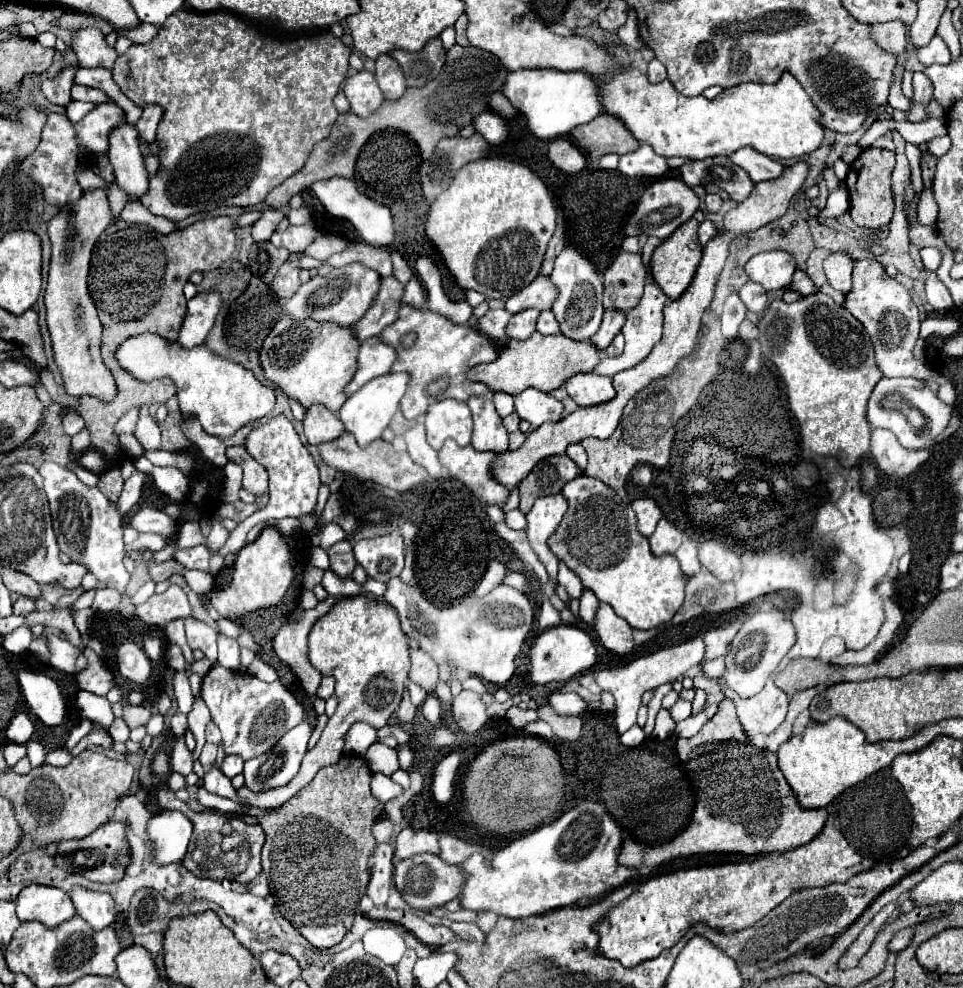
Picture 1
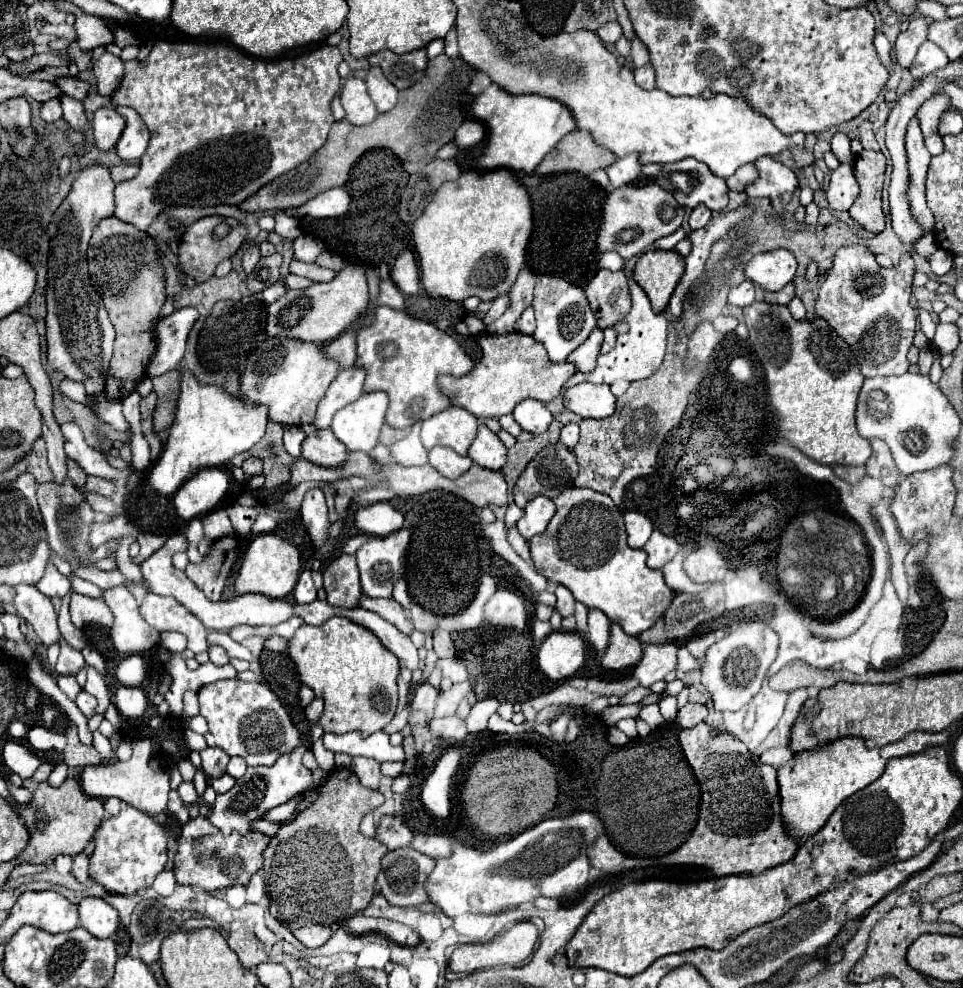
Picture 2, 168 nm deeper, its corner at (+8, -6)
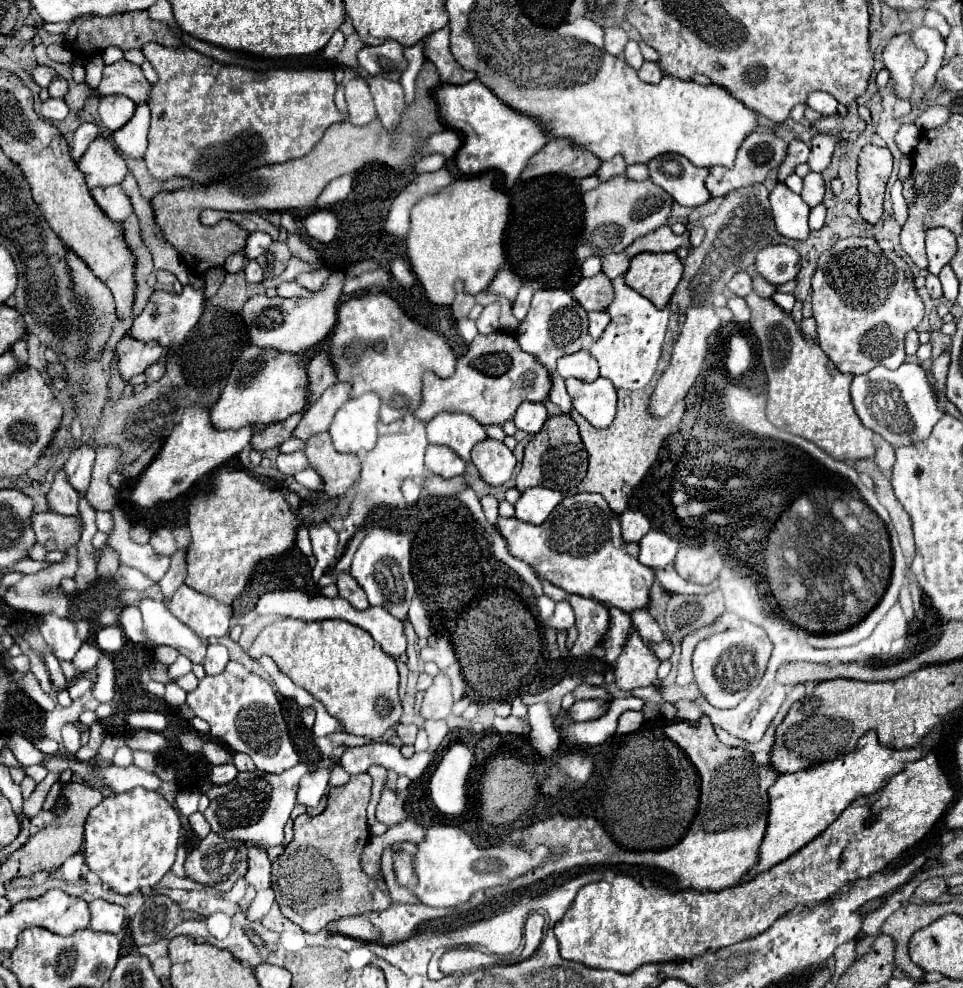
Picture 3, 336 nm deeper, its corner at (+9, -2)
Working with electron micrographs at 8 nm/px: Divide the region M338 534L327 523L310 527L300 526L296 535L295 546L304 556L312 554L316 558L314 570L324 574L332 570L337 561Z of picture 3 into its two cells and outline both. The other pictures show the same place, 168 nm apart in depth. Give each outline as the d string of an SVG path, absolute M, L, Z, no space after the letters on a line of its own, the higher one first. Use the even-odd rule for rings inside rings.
M320 523L309 528L309 537L312 542L316 564L314 570L318 574L324 574L332 570L337 561L339 536L327 523Z
M300 526L296 535L295 546L299 551L301 551L304 556L310 557L313 552L312 542L309 537L309 528L306 526Z

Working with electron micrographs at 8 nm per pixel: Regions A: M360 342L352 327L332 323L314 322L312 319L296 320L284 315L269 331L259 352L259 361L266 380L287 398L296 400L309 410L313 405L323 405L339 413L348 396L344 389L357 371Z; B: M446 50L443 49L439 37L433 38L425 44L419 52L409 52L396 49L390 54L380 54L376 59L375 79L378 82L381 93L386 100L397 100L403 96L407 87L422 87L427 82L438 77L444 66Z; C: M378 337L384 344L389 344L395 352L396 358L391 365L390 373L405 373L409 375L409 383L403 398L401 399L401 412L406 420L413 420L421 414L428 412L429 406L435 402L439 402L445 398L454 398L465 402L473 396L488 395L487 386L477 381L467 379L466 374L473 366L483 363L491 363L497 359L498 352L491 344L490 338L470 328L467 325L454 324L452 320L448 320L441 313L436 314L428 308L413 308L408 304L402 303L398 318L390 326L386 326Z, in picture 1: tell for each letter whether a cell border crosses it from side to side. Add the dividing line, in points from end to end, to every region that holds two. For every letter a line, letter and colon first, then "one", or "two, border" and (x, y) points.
A: one
B: two, border (390, 54), (398, 64), (407, 86)
C: one

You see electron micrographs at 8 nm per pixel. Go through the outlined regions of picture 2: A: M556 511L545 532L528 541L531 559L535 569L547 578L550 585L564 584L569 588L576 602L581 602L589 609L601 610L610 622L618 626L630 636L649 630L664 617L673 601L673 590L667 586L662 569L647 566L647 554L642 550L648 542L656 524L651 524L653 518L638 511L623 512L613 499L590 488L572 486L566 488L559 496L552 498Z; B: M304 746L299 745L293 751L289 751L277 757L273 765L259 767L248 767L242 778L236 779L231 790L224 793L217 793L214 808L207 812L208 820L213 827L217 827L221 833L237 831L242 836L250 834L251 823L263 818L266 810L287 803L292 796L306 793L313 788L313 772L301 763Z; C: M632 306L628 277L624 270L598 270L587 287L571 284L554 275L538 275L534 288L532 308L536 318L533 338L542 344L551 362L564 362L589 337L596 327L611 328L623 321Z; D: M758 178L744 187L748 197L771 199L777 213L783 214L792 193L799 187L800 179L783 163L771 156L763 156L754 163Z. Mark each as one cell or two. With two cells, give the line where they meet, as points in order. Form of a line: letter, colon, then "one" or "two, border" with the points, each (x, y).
A: two, border (624, 512), (623, 521), (627, 537), (626, 541), (632, 547), (641, 549)
B: one
C: two, border (584, 287), (583, 290), (597, 321), (597, 326)
D: one

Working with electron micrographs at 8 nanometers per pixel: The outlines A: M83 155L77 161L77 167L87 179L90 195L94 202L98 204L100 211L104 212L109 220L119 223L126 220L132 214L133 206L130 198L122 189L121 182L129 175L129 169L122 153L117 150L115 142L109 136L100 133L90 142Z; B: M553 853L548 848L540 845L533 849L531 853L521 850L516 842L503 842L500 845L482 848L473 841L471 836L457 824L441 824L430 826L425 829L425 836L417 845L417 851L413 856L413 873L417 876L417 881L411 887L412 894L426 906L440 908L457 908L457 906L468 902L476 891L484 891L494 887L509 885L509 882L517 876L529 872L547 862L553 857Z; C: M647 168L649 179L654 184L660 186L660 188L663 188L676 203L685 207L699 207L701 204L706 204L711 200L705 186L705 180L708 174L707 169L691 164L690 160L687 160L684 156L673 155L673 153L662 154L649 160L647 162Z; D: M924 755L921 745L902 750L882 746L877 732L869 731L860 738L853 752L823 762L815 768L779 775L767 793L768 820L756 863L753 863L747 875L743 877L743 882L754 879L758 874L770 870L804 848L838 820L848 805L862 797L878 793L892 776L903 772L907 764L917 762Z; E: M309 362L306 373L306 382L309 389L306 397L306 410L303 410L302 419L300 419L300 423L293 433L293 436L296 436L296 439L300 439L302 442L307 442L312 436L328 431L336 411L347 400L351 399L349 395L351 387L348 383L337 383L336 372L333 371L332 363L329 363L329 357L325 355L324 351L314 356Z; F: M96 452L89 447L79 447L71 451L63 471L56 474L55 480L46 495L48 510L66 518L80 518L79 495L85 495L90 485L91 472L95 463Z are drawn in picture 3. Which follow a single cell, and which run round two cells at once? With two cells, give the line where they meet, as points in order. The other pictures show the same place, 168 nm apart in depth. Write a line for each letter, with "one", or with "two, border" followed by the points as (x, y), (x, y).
A: two, border (120, 185), (96, 186), (90, 189)
B: one
C: one
D: one
E: two, border (336, 383), (332, 383), (314, 402), (306, 406)
F: two, border (64, 471), (64, 477), (79, 494)

